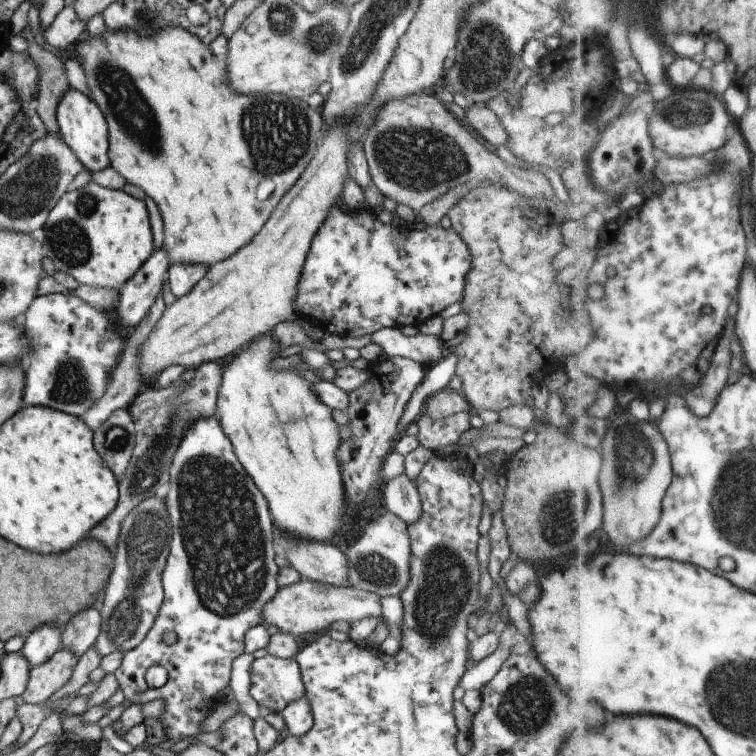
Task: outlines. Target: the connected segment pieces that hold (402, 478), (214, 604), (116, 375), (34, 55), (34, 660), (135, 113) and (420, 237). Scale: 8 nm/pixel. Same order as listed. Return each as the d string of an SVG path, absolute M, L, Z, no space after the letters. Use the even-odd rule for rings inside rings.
M405 472L387 480L380 493L386 510L393 516L399 516L406 525L413 524L415 518L419 518L421 505L417 488L414 482L405 476Z
M209 416L209 418L199 418L193 426L189 426L185 432L183 432L183 438L181 442L177 444L173 456L171 456L171 464L169 464L169 482L161 492L163 500L165 500L165 508L167 508L167 516L169 516L169 522L171 522L171 538L169 538L169 546L167 548L168 555L166 558L165 568L161 573L161 584L163 588L163 600L157 609L157 614L153 619L153 624L149 627L147 634L143 637L143 640L139 642L135 648L127 651L121 660L119 667L114 670L114 677L118 684L119 690L123 692L125 700L128 700L130 704L145 704L149 700L161 700L163 702L163 712L159 714L159 724L163 728L163 734L167 738L166 745L174 746L181 742L197 740L201 733L201 724L205 720L205 714L203 714L203 708L207 702L212 702L212 707L217 703L224 701L223 690L227 688L229 684L229 672L231 672L231 662L243 654L243 634L253 628L253 626L261 625L261 608L263 604L269 602L270 598L273 598L273 594L277 592L277 582L275 582L275 576L277 574L277 565L273 560L273 536L271 536L271 520L269 520L269 514L267 514L267 506L261 498L261 494L255 490L253 482L249 482L247 474L241 470L239 462L235 460L233 452L231 452L231 446L229 446L229 440L223 438L223 432L221 432L221 426L219 426L219 420L216 416ZM165 632L173 632L175 634L175 644L163 644L163 634ZM151 666L163 666L167 671L166 682L158 688L149 688L147 686L144 674L146 670Z
M159 292L148 312L143 318L141 318L135 328L132 329L131 333L126 336L120 361L115 370L111 372L110 382L107 385L105 393L92 404L81 417L83 423L85 423L92 432L94 432L97 427L108 418L113 410L117 408L127 408L137 394L137 389L140 385L139 378L141 377L139 372L137 372L137 364L139 364L139 360L137 360L137 358L139 358L139 346L143 344L145 338L147 338L149 332L151 332L153 324L155 324L155 322L161 317L164 308L165 305L162 299L162 294Z
M28 24L18 35L27 40L25 54L31 57L33 64L39 70L37 101L34 103L37 116L41 119L47 134L60 136L55 120L55 110L59 98L69 88L63 72L64 57L54 50L43 50L38 46Z
M39 626L37 630L33 630L31 634L25 637L25 642L20 648L23 658L27 658L27 666L29 669L47 662L51 655L59 650L59 642L61 642L62 628L53 628L53 626Z
M165 26L155 36L137 36L135 30L109 30L106 28L101 38L89 36L88 40L77 41L74 50L80 58L79 63L85 77L85 83L91 96L91 100L102 110L108 130L108 155L109 164L123 180L131 186L137 186L143 190L145 196L154 200L159 208L163 222L163 250L171 264L203 264L211 266L217 260L225 260L233 252L237 252L241 246L245 246L265 224L269 214L273 212L275 204L279 204L283 196L291 188L291 184L299 178L299 174L309 164L315 147L320 141L325 128L325 122L319 110L311 107L299 98L291 98L283 94L263 94L259 98L247 98L237 96L227 90L227 78L225 78L225 60L219 60L211 54L211 48L197 40L191 32L179 28L179 26Z
M333 204L305 254L295 292L295 312L305 316L305 320L313 320L311 324L323 333L338 337L357 338L385 327L416 327L447 306L461 302L469 268L471 254L453 228L443 229L439 224L425 225L421 230L413 224L393 226L378 221L377 211L367 206L348 211Z

